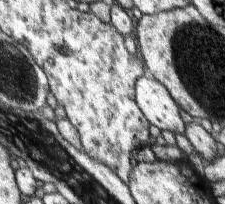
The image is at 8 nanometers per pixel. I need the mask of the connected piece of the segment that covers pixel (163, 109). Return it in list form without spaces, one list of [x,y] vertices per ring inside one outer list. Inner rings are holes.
[[[147,73],[136,80],[134,96],[139,110],[149,124],[161,130],[184,135],[185,123],[180,116],[178,104],[170,96],[170,92]]]

